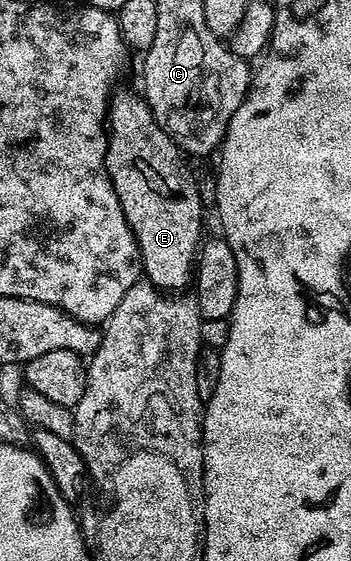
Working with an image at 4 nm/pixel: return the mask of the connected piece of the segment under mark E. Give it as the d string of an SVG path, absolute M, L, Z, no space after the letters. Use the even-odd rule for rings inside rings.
M132 90L117 91L113 95L106 117L106 133L108 149L104 155L104 164L108 168L108 177L122 206L126 222L136 239L143 275L147 283L156 288L169 294L179 293L187 289L184 287L187 284L189 287L193 279L194 265L202 243L200 192L196 189L196 180L192 177L191 170L184 165L184 160L180 157L183 156L182 149L156 121L148 120L143 100L137 98Z

